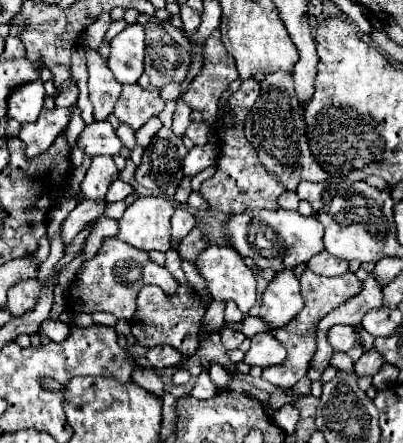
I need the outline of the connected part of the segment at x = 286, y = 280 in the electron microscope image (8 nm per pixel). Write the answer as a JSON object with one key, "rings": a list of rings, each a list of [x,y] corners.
{"rings":[[[286,269],[276,273],[276,277],[272,279],[272,283],[262,295],[258,317],[270,329],[278,329],[290,323],[300,309],[302,309],[302,295],[300,295],[300,283],[294,271]]]}

